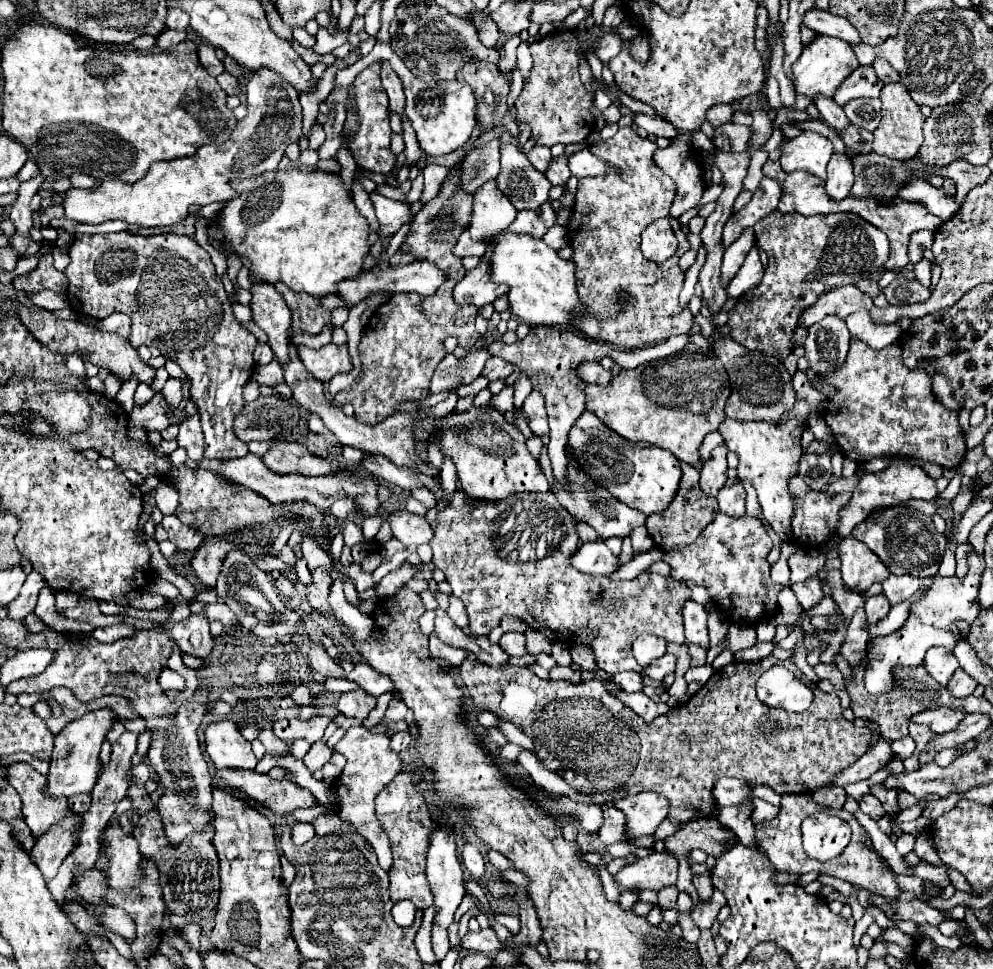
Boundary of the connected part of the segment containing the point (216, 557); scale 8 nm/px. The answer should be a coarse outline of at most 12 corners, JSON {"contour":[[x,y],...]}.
{"contour":[[202,543],[190,567],[204,587],[216,585],[220,559],[236,543]]}

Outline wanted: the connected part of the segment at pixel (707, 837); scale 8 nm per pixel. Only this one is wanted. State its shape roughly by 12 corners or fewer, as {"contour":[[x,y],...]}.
{"contour":[[692,819],[664,839],[678,859],[676,887],[700,899],[692,885],[688,853],[699,848],[718,858],[738,843],[718,819]]}

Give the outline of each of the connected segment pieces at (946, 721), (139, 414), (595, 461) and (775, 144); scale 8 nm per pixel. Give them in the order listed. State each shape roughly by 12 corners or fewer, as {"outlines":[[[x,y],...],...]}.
{"outlines":[[[948,707],[928,709],[910,717],[936,733],[956,729],[962,711]],[[154,395],[128,413],[128,423],[146,433],[166,429],[164,403]],[[584,411],[566,445],[586,475],[644,515],[682,475],[662,447],[628,443]],[[779,126],[774,127],[769,141],[762,146],[768,153],[780,146],[783,136]]]}

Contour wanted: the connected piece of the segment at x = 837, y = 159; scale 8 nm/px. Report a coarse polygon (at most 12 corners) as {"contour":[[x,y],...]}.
{"contour":[[834,153],[828,163],[826,193],[848,197],[854,183],[850,157]]}

